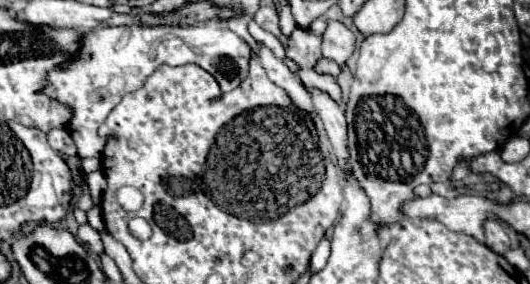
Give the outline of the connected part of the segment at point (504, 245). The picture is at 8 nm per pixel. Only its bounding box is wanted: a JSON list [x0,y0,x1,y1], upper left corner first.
[485,218,511,254]

